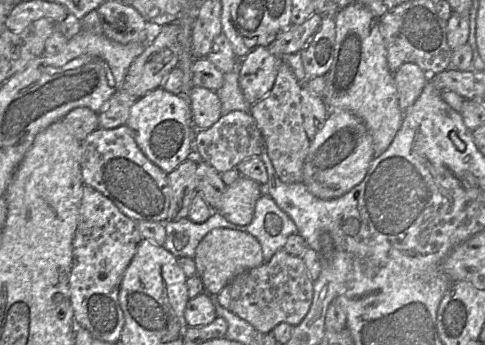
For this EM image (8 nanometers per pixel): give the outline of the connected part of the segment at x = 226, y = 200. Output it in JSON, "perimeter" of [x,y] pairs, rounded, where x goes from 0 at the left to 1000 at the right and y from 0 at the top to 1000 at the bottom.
{"perimeter":[[[497,510],[468,539],[458,565],[454,617],[485,652],[511,652],[524,629],[526,591],[544,559],[528,525]]]}

